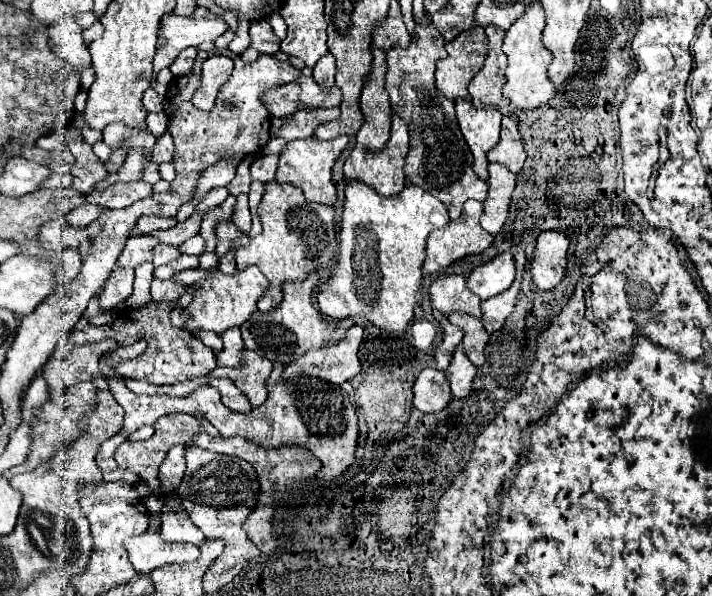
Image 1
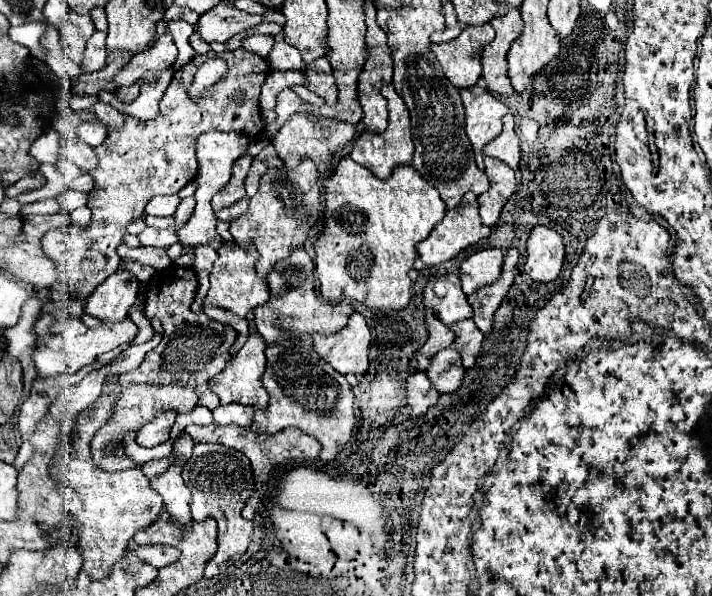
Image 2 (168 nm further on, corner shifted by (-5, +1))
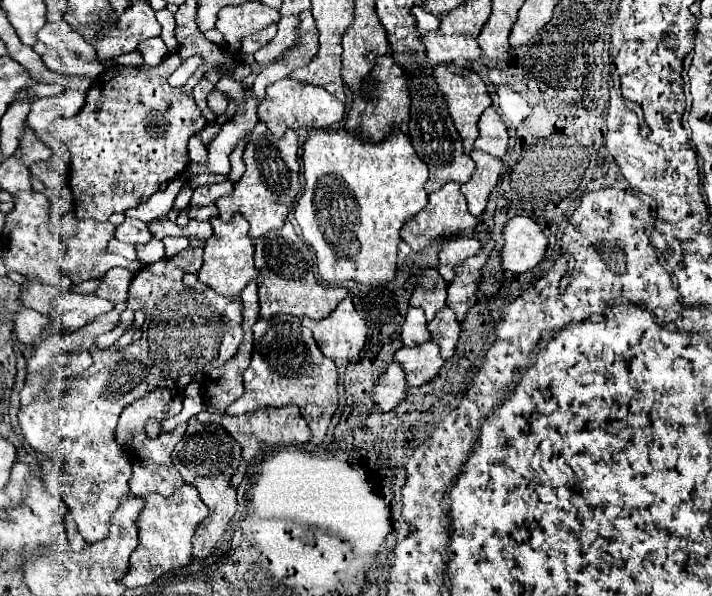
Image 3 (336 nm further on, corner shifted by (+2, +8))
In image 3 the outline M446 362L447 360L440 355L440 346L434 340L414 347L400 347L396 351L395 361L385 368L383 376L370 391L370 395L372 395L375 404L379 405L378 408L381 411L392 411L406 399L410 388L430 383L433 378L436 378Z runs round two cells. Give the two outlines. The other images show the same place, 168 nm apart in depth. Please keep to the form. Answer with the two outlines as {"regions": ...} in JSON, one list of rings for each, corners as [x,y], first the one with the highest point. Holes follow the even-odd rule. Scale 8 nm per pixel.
{"regions":[[[[434,340],[414,347],[400,347],[395,361],[401,364],[410,388],[430,383],[447,362],[440,355],[440,346]]],[[[392,361],[388,368],[385,368],[380,381],[377,381],[377,385],[370,391],[370,395],[381,411],[388,412],[397,408],[406,399],[409,391],[410,387],[401,364]]]]}

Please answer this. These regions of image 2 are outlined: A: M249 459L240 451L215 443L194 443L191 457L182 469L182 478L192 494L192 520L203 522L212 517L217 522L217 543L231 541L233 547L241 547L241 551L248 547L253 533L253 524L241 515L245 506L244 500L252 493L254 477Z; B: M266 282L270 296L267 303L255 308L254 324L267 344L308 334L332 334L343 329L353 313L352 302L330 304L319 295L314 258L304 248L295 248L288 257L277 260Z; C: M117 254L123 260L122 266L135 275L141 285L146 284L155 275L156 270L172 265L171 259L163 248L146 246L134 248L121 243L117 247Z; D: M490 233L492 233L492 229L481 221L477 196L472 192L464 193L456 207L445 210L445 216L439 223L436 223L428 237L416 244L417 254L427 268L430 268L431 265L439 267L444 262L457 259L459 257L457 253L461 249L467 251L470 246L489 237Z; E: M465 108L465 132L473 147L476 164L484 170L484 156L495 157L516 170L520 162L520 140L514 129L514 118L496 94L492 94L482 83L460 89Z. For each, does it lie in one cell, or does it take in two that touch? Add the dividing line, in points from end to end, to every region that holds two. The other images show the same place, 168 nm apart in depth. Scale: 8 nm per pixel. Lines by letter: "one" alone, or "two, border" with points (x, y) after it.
A: one
B: one
C: two, border (123, 261), (130, 259), (150, 265), (155, 270)
D: one
E: two, border (508, 112), (500, 119), (501, 130), (499, 133), (481, 150), (484, 155)

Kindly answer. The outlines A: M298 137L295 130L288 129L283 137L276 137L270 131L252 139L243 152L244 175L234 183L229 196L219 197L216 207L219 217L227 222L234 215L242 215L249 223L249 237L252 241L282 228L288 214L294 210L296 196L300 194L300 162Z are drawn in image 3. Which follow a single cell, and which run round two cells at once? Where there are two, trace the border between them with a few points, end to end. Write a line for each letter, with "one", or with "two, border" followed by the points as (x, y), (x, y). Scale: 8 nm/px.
A: one

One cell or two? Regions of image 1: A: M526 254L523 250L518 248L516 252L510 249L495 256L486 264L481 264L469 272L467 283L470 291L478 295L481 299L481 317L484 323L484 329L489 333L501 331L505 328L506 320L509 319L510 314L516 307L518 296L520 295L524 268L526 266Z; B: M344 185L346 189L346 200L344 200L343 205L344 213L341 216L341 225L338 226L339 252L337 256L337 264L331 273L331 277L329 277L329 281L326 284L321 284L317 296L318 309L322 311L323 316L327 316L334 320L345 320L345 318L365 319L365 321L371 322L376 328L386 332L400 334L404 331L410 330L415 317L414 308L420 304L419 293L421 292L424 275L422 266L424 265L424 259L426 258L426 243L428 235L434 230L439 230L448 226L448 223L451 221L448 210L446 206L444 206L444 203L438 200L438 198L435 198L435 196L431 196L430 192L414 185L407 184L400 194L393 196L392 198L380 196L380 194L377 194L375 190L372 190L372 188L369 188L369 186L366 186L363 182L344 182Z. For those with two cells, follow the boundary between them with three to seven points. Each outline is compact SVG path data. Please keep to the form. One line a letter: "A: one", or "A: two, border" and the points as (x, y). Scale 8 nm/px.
A: two, border (514, 252), (515, 273), (513, 282), (500, 294), (481, 301)
B: one

